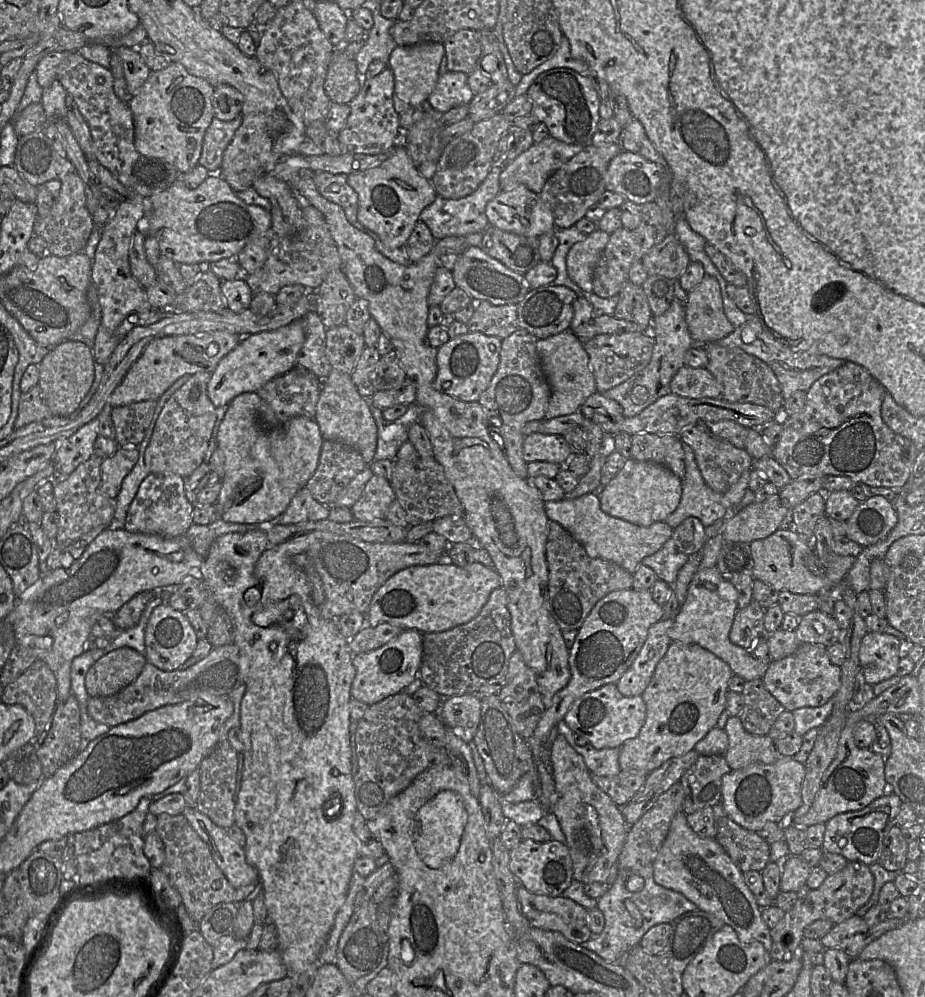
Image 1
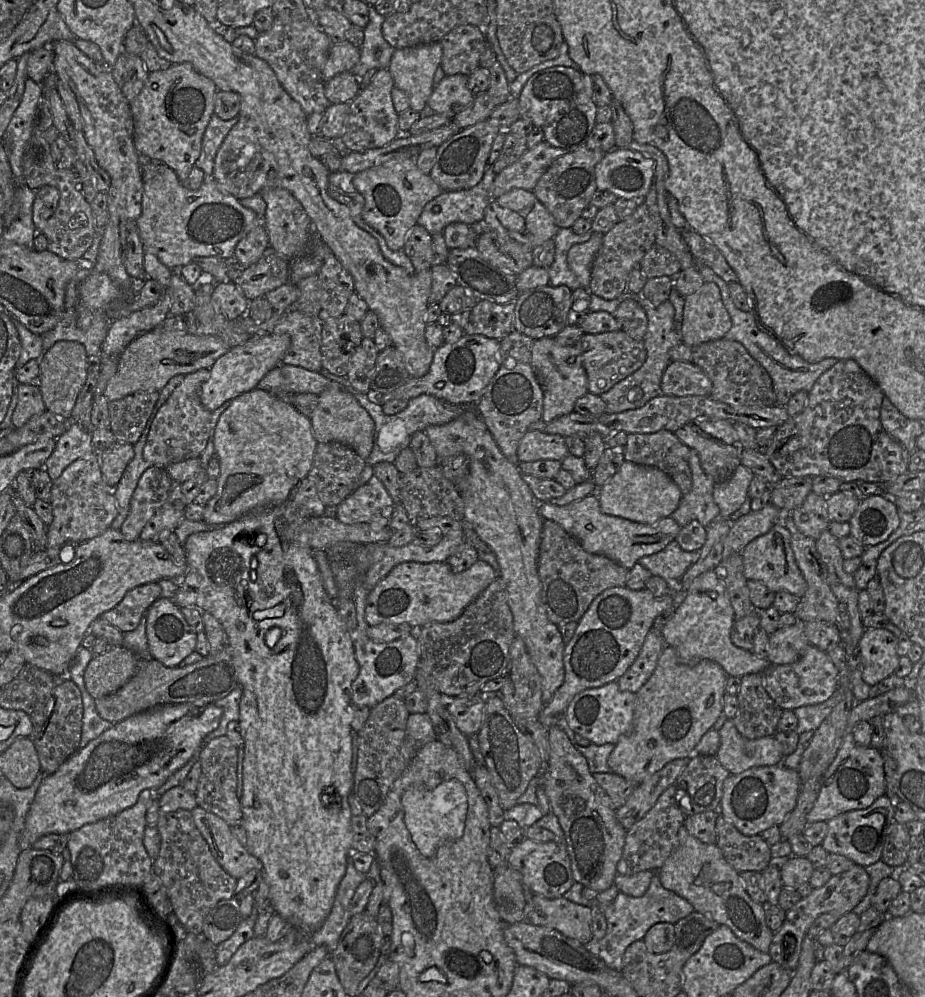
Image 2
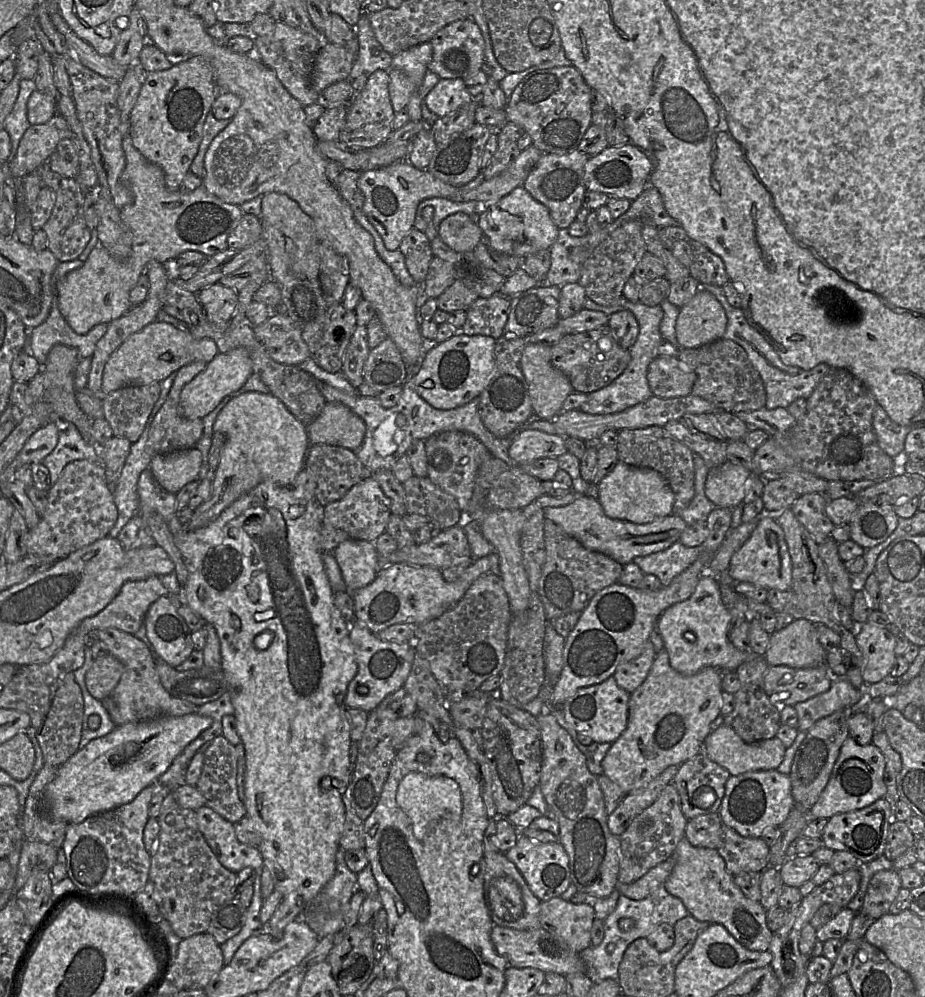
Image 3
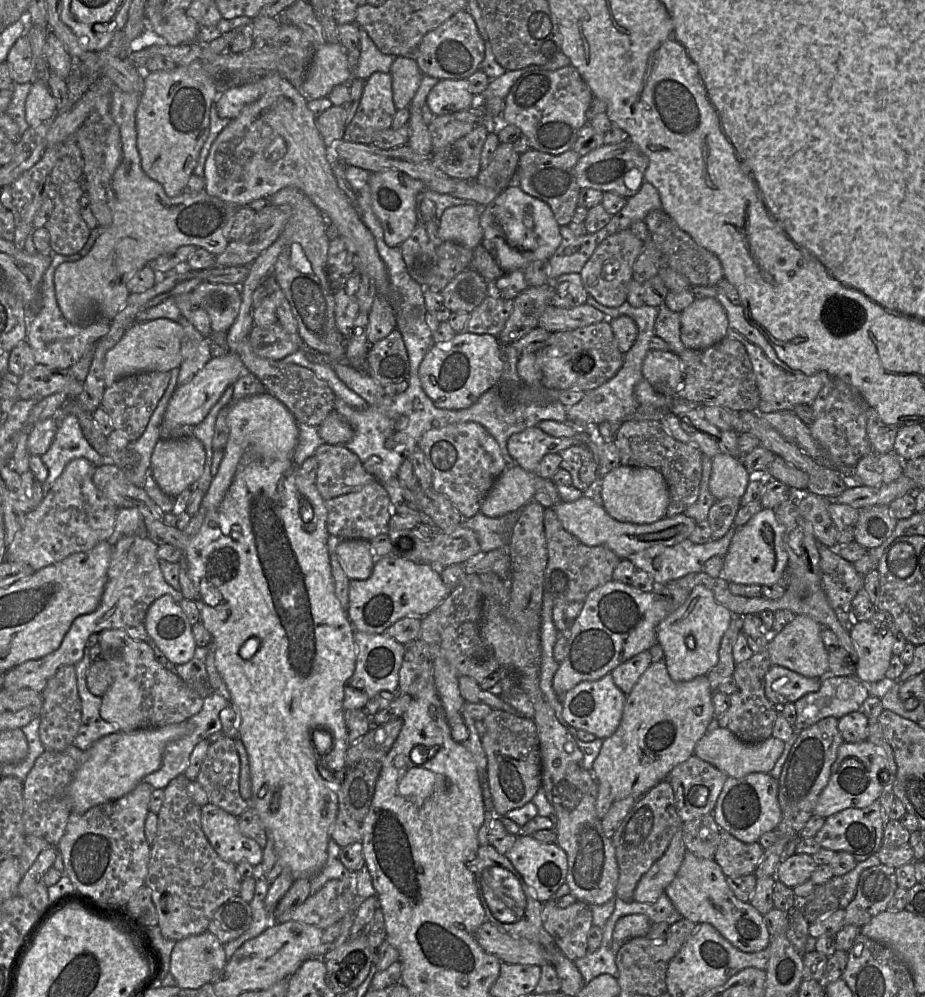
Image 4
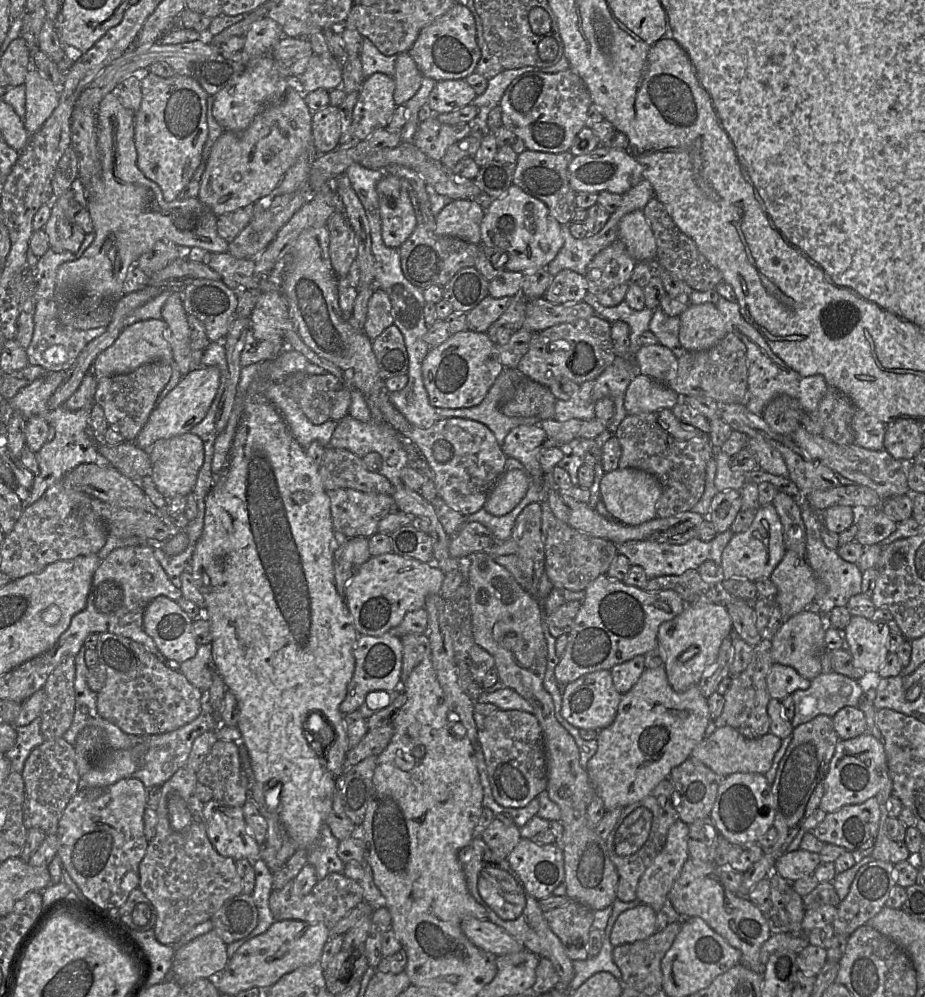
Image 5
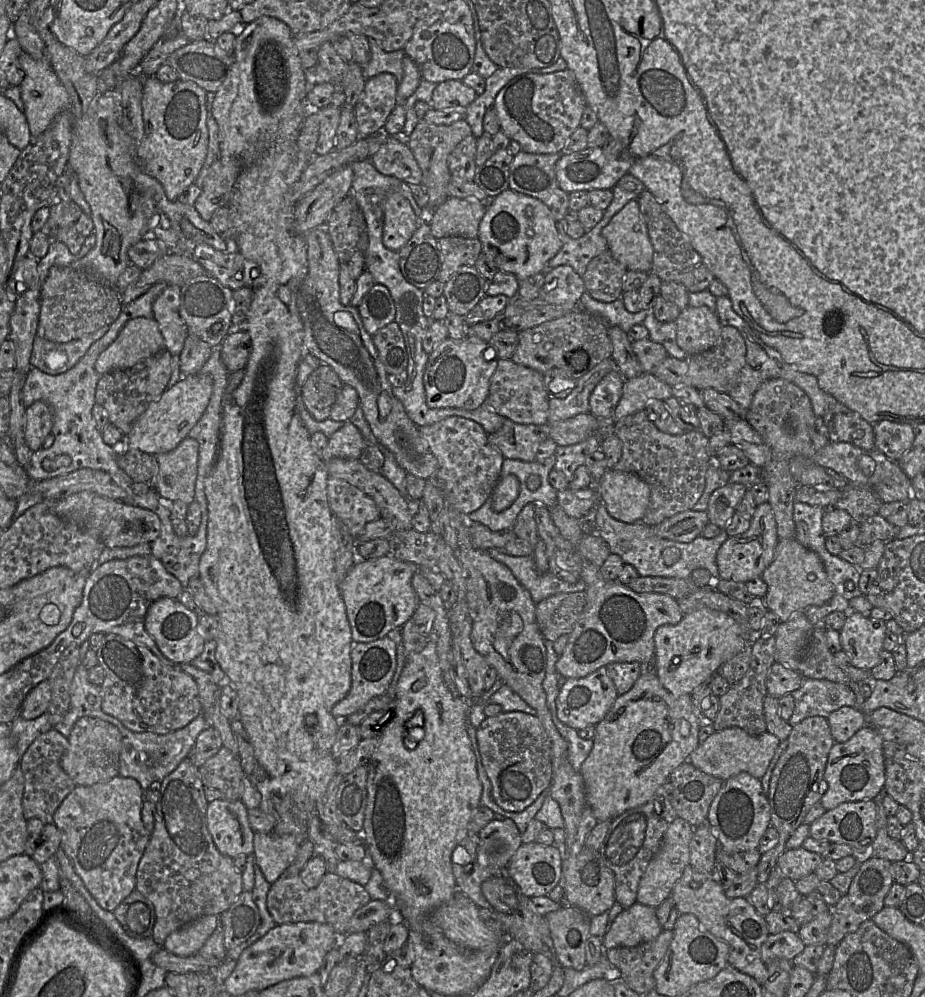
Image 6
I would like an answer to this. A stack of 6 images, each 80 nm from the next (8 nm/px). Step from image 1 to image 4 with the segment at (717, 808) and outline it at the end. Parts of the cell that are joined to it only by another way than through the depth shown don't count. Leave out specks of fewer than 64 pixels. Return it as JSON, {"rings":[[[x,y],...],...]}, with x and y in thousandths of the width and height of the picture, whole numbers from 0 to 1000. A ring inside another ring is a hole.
{"rings":[[[779,832],[772,863],[785,880],[810,878],[816,875],[826,854],[821,844],[804,846]]]}

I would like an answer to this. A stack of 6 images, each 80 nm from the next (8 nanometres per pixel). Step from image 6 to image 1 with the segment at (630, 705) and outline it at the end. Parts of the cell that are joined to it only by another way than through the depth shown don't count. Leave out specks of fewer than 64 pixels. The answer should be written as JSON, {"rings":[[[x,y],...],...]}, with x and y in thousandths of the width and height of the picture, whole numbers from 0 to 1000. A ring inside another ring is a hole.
{"rings":[[[725,644],[720,656],[718,659],[711,664],[706,678],[699,688],[699,690],[694,695],[693,699],[695,700],[698,706],[698,721],[697,724],[690,736],[689,739],[684,741],[680,741],[674,745],[670,749],[670,756],[669,756],[669,767],[671,772],[696,772],[701,775],[705,774],[709,770],[714,769],[718,764],[721,762],[737,758],[745,754],[746,752],[750,751],[751,746],[757,743],[771,729],[774,729],[775,723],[777,718],[785,710],[785,695],[787,691],[787,684],[789,680],[792,678],[792,674],[789,668],[776,660],[774,657],[769,655],[768,653],[759,650],[754,646],[738,646],[736,644]]]}

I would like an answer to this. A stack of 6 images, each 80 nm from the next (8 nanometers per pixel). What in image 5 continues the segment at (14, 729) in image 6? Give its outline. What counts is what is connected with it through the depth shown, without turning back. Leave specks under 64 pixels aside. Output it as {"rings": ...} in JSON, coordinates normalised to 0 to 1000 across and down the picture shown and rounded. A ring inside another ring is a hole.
{"rings":[[[44,718],[38,720],[32,726],[16,731],[17,745],[5,757],[11,763],[12,774],[24,776],[27,763],[34,753],[48,744],[44,736]]]}

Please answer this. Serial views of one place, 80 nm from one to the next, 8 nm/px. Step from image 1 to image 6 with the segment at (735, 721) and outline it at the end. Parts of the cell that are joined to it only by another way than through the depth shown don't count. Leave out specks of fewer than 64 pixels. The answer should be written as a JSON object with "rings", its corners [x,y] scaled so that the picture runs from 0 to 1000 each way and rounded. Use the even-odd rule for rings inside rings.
{"rings":[[[791,728],[772,733],[745,757],[744,763],[760,774],[782,783],[802,774],[822,781],[828,775],[842,746],[843,742],[830,733],[812,737],[800,729]]]}

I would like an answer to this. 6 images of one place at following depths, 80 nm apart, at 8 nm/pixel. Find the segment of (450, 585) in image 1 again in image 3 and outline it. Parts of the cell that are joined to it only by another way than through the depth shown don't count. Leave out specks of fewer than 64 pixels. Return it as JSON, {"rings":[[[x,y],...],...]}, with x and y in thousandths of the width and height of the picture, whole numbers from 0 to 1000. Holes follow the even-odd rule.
{"rings":[[[529,559],[514,560],[490,584],[483,584],[478,572],[474,570],[440,565],[422,566],[409,573],[402,585],[382,594],[384,621],[394,625],[405,636],[426,626],[461,625],[491,609],[510,585],[526,575],[530,575]]]}

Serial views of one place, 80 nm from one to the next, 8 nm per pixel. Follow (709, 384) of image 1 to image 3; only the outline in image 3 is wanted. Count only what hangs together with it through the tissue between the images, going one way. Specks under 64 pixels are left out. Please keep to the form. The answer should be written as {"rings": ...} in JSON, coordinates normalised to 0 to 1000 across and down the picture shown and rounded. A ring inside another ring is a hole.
{"rings":[[[712,356],[702,365],[699,381],[706,396],[715,399],[730,399],[747,395],[752,376],[741,369],[732,357]]]}

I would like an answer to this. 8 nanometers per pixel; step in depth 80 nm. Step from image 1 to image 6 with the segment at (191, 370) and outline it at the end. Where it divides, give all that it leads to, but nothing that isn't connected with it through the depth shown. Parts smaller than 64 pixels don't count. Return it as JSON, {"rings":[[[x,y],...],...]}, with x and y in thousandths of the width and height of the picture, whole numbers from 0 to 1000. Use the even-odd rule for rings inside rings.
{"rings":[[[166,319],[138,321],[126,339],[107,356],[103,369],[107,376],[136,370],[178,350],[178,343]]]}

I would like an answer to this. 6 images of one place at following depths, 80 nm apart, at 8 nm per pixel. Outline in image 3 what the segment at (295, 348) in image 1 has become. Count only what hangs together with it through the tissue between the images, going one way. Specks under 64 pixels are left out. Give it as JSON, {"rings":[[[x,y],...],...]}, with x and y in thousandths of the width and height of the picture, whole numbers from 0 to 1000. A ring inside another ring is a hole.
{"rings":[[[258,348],[243,354],[236,354],[223,365],[219,372],[203,383],[195,394],[195,415],[202,420],[218,420],[240,402],[256,393],[274,374],[272,362],[265,349]]]}

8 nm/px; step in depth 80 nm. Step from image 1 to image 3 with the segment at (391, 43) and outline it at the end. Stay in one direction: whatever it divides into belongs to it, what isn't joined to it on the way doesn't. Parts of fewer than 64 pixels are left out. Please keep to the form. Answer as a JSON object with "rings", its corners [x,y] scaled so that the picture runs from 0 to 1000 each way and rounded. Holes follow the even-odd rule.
{"rings":[[[395,8],[384,29],[388,51],[378,71],[378,80],[383,80],[390,75],[400,75],[406,70],[421,71],[425,55],[417,52],[406,39],[400,25],[398,11]]]}

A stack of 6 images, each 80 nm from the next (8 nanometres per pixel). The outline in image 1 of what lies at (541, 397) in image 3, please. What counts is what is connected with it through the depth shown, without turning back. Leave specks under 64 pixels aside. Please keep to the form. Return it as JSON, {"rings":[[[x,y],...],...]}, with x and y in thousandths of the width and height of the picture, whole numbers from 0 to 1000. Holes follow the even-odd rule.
{"rings":[[[617,330],[588,340],[582,340],[579,350],[587,374],[596,390],[588,420],[597,420],[626,412],[634,400],[644,393],[637,358],[630,345]]]}

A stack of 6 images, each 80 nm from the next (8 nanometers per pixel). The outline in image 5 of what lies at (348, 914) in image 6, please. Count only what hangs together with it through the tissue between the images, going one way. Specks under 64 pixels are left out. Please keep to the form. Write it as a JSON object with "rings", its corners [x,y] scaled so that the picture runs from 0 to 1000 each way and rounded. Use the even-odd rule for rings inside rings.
{"rings":[[[370,876],[355,877],[338,890],[336,895],[326,900],[317,897],[316,889],[317,884],[314,884],[306,891],[293,895],[291,911],[296,924],[322,923],[333,927],[350,927],[357,932],[378,913],[394,905],[389,887]]]}

